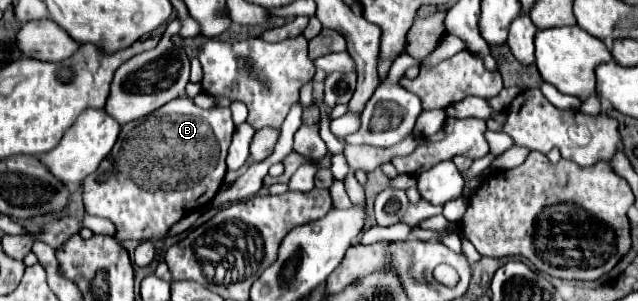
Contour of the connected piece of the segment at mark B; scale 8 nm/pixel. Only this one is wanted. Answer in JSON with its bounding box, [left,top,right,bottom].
[83,99,235,239]

